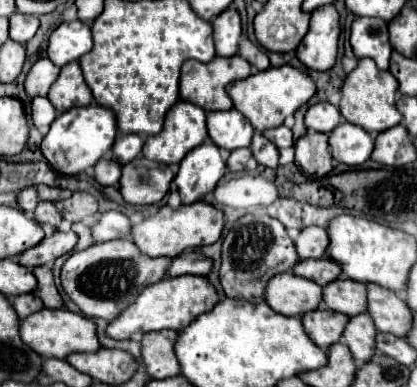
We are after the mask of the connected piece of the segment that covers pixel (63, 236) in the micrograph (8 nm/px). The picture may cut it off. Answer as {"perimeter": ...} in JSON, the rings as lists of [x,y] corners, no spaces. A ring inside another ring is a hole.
{"perimeter":[[[55,232],[51,238],[45,238],[41,244],[25,250],[19,256],[19,264],[27,266],[27,268],[37,268],[37,266],[45,266],[45,264],[53,264],[59,256],[69,254],[75,244],[77,244],[77,234],[75,232]]]}

